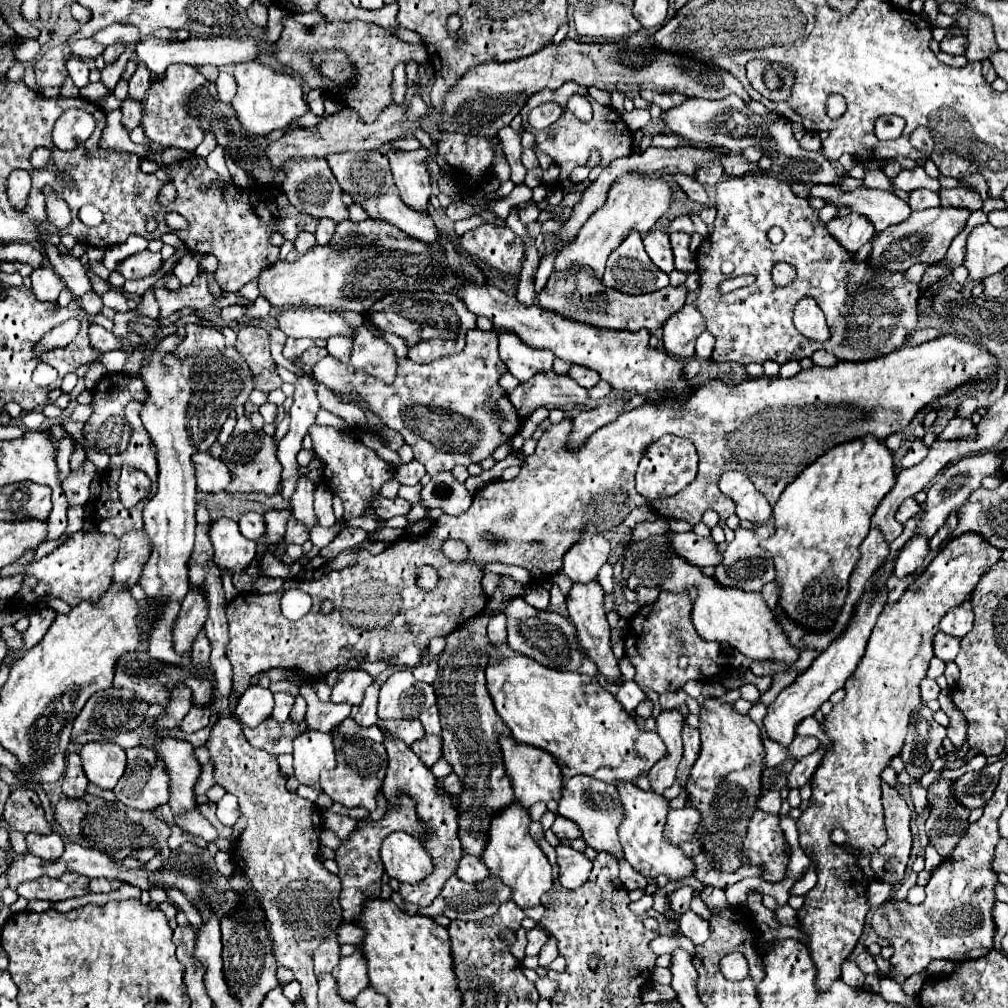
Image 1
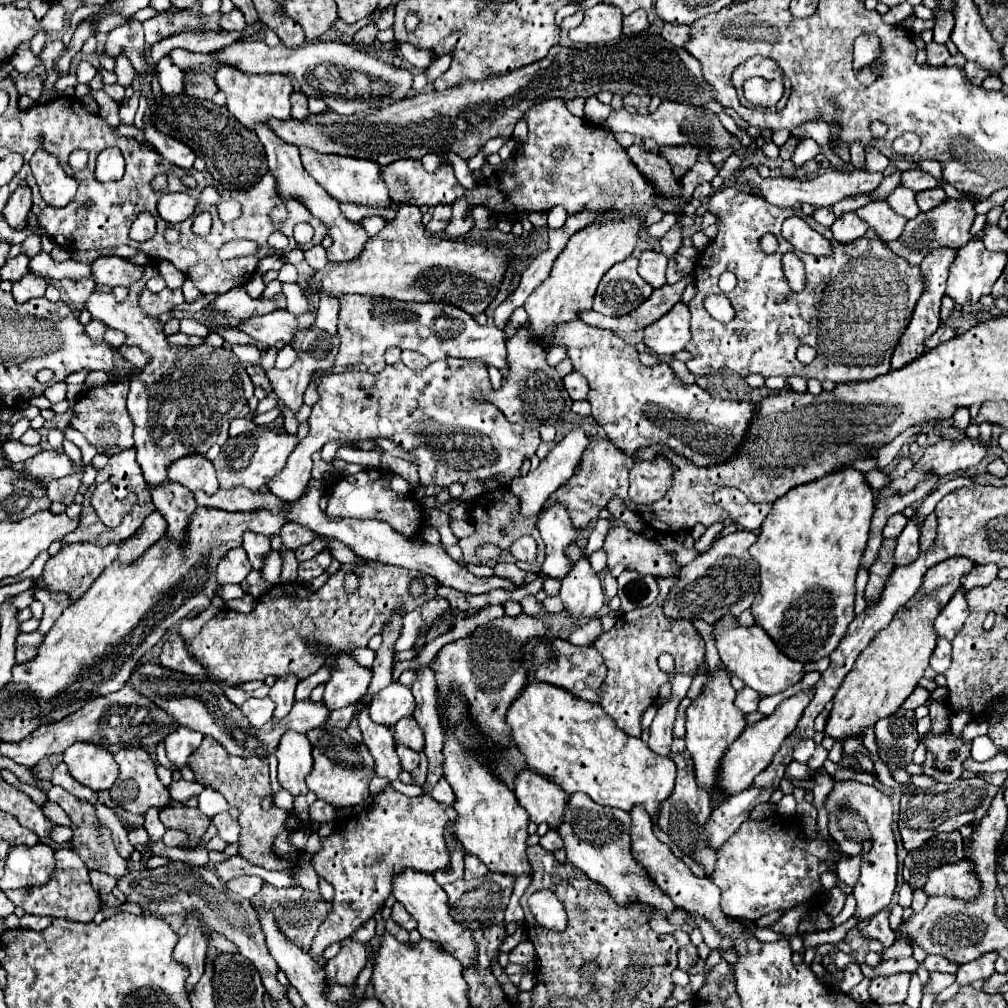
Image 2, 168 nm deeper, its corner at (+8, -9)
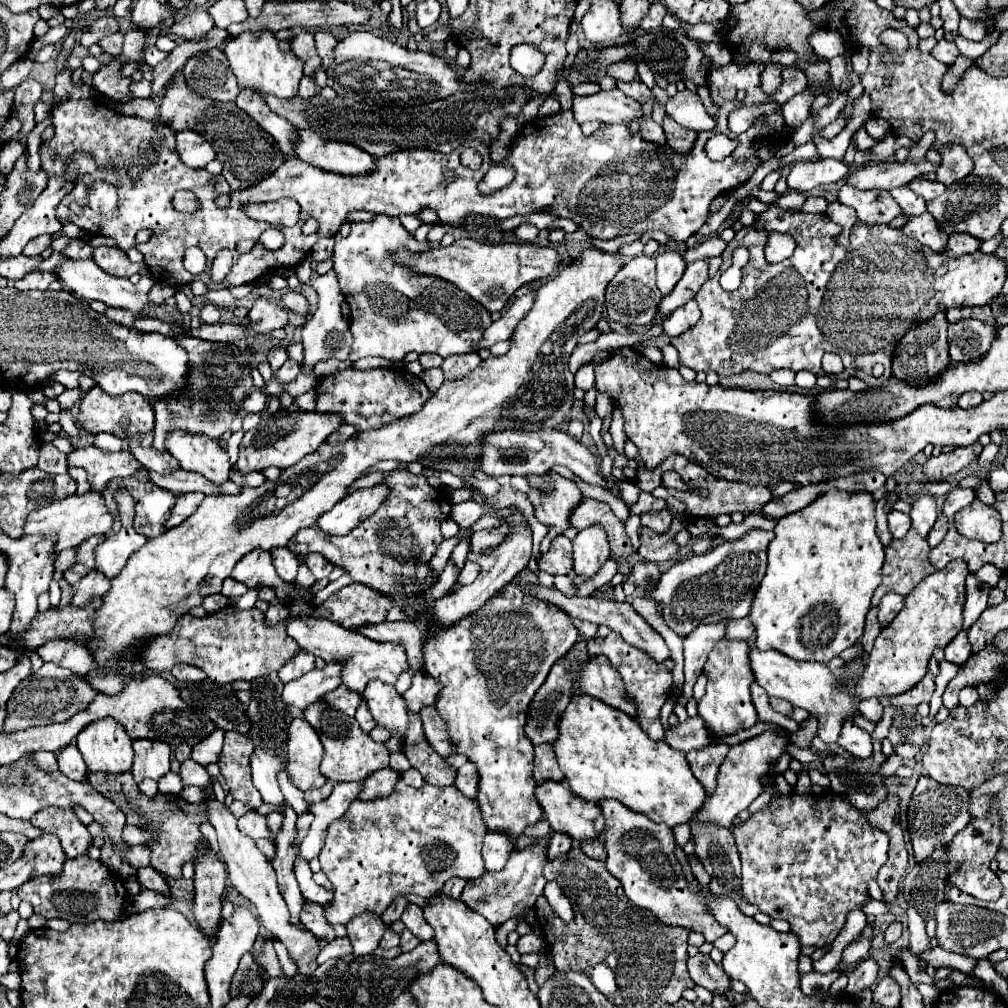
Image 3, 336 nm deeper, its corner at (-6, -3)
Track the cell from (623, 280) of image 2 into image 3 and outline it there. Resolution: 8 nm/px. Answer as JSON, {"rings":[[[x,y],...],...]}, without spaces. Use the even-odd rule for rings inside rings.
{"rings":[[[635,257],[613,277],[607,285],[607,319],[621,323],[625,327],[649,327],[661,303],[661,291],[655,285],[655,259],[653,257]]]}

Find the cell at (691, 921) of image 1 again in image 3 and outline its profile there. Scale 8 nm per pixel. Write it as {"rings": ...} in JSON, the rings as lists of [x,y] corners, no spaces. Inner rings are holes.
{"rings":[[[697,953],[695,957],[689,957],[687,967],[689,967],[691,979],[697,985],[709,989],[713,995],[723,995],[725,997],[731,991],[729,975],[723,971],[721,965],[715,965],[709,955]]]}

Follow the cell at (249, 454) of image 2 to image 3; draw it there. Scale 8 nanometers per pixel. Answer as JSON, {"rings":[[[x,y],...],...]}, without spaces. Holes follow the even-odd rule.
{"rings":[[[281,409],[275,417],[263,415],[261,423],[243,435],[237,469],[239,473],[251,473],[251,471],[261,471],[263,467],[269,467],[269,465],[275,465],[281,469],[291,467],[297,461],[301,461],[305,455],[313,453],[331,433],[339,429],[341,423],[343,423],[343,415],[303,411],[303,409],[301,413],[291,413]]]}

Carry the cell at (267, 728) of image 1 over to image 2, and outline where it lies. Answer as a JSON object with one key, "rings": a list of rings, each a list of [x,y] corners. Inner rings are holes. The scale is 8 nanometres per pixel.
{"rings":[[[155,663],[137,665],[137,669],[133,669],[125,685],[133,685],[133,689],[139,689],[145,697],[149,697],[149,701],[153,701],[157,707],[167,711],[177,723],[195,729],[203,735],[215,737],[231,755],[241,755],[241,757],[269,757],[277,751],[279,739],[283,737],[285,731],[293,729],[297,733],[307,733],[309,729],[321,727],[329,715],[323,703],[311,703],[307,699],[307,701],[295,701],[291,713],[285,719],[275,721],[275,717],[271,717],[271,721],[267,721],[263,727],[251,727],[247,717],[241,713],[241,709],[235,707],[223,695],[219,683],[215,683],[205,675],[185,675],[185,673],[169,671]]]}

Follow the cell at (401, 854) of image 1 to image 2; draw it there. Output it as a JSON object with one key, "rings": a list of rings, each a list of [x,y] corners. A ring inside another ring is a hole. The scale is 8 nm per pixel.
{"rings":[[[405,869],[405,873],[397,873],[397,877],[393,877],[393,895],[417,919],[417,929],[421,937],[439,943],[445,951],[449,951],[455,959],[459,959],[463,967],[473,963],[475,943],[471,939],[471,931],[465,931],[459,923],[453,921],[453,917],[449,915],[447,895],[443,887],[435,883],[431,873],[417,873],[415,869]]]}

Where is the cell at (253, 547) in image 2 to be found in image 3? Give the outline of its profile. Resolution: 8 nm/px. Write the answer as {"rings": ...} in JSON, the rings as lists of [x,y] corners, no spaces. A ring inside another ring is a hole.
{"rings":[[[277,547],[271,551],[273,553],[273,565],[277,569],[277,575],[289,583],[295,585],[295,577],[297,577],[297,569],[299,569],[299,561],[297,555],[291,553],[287,547]]]}

